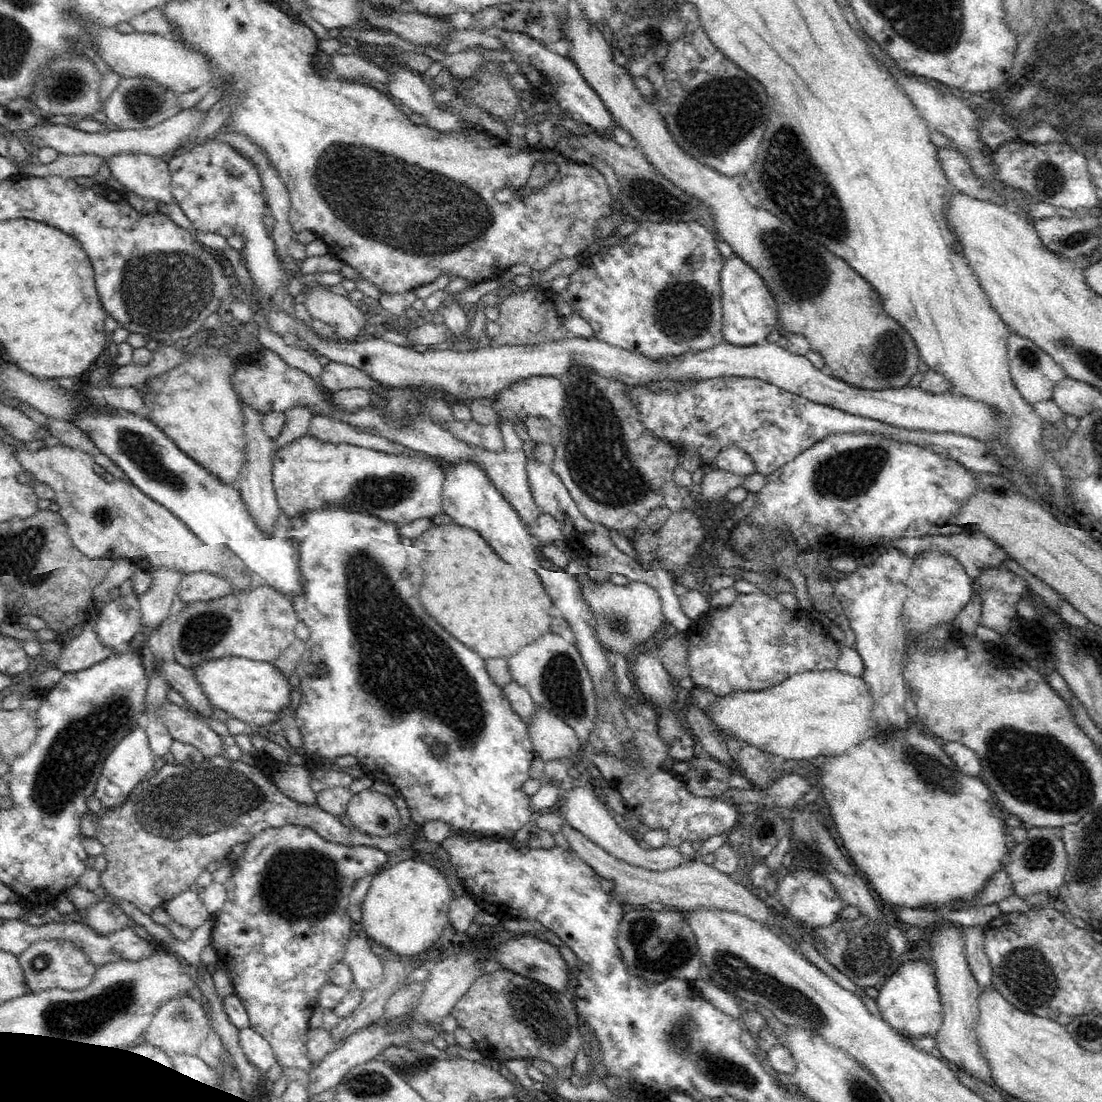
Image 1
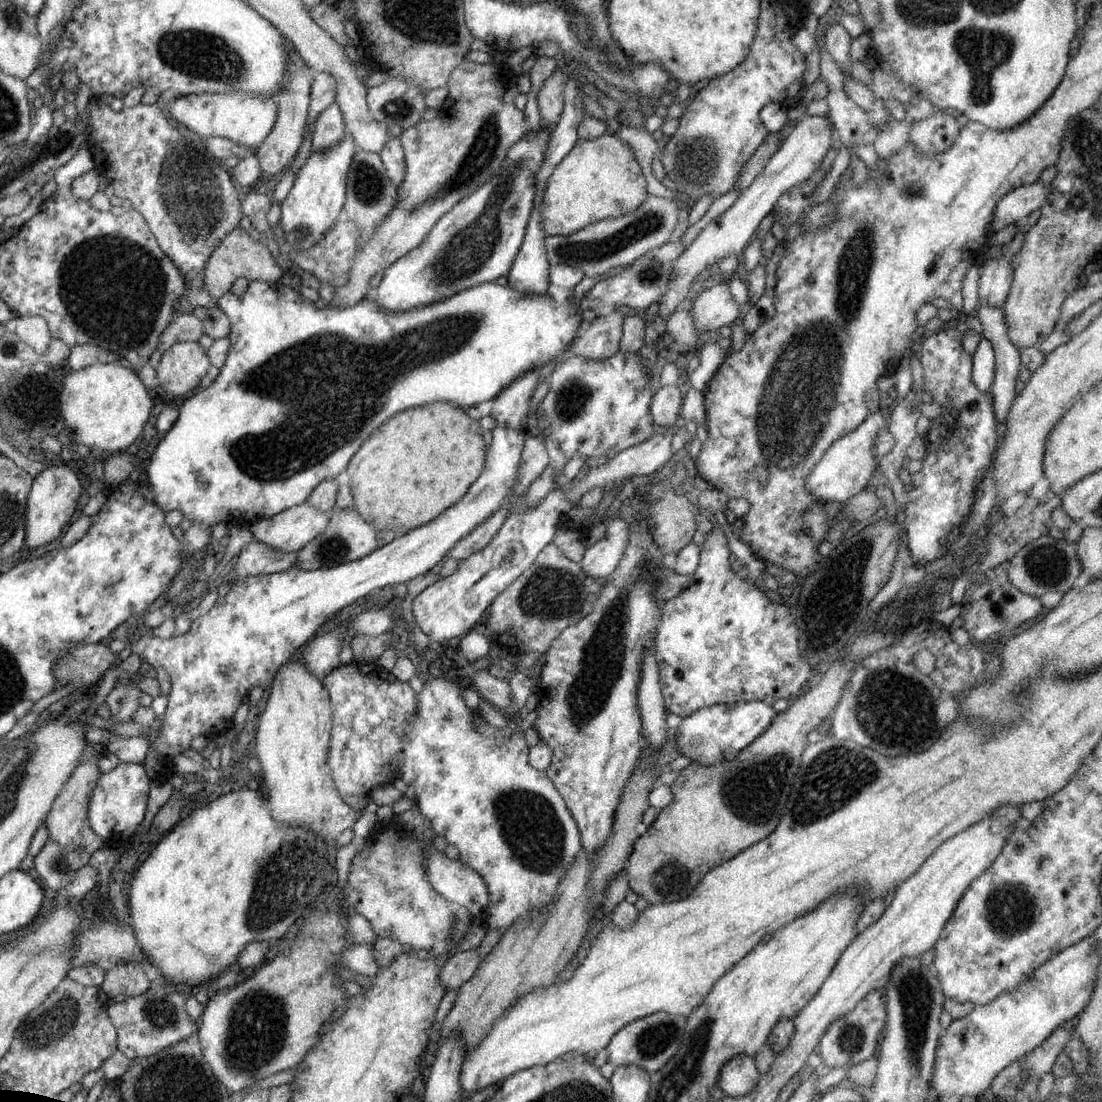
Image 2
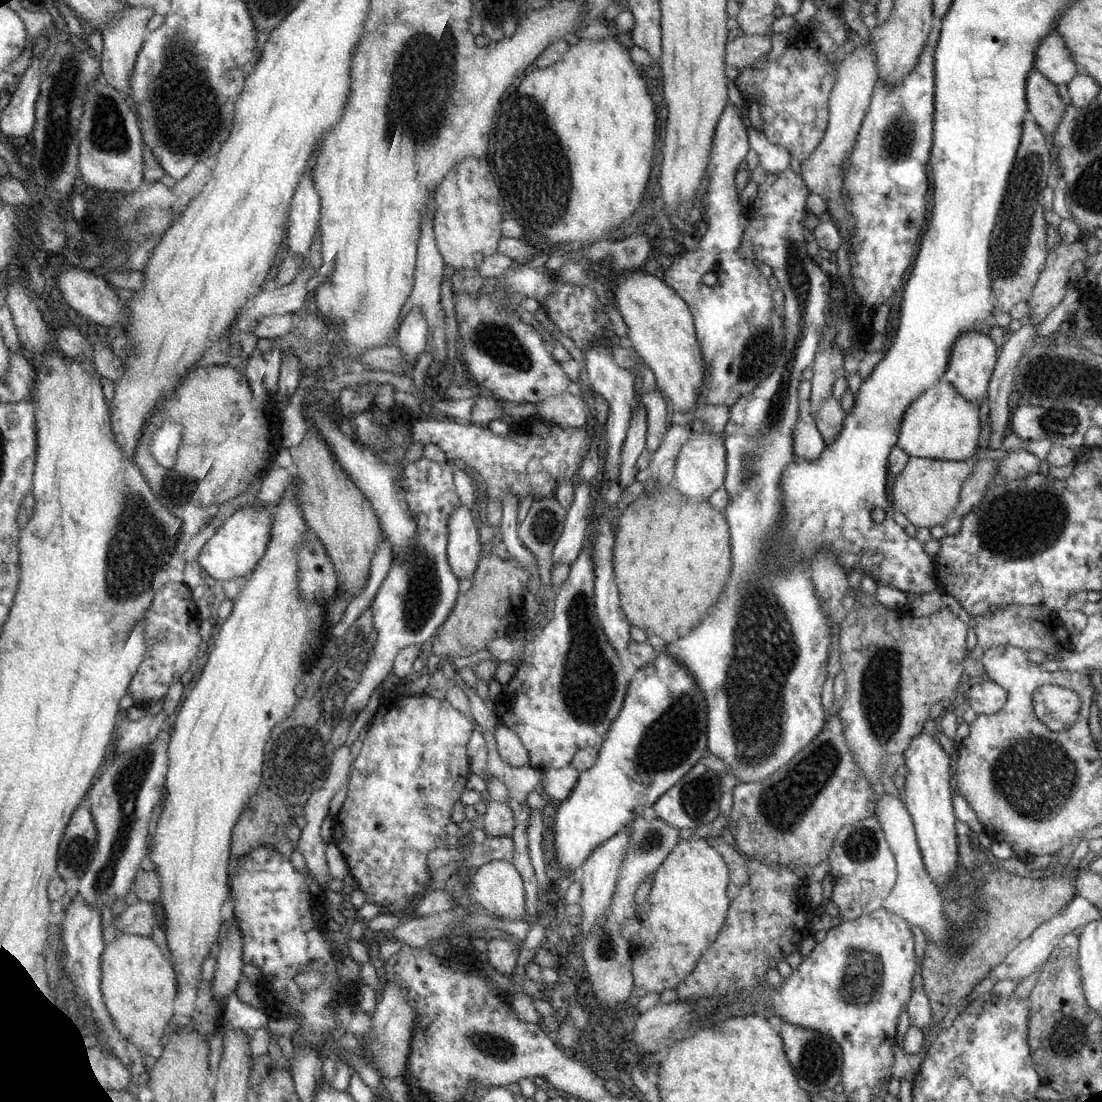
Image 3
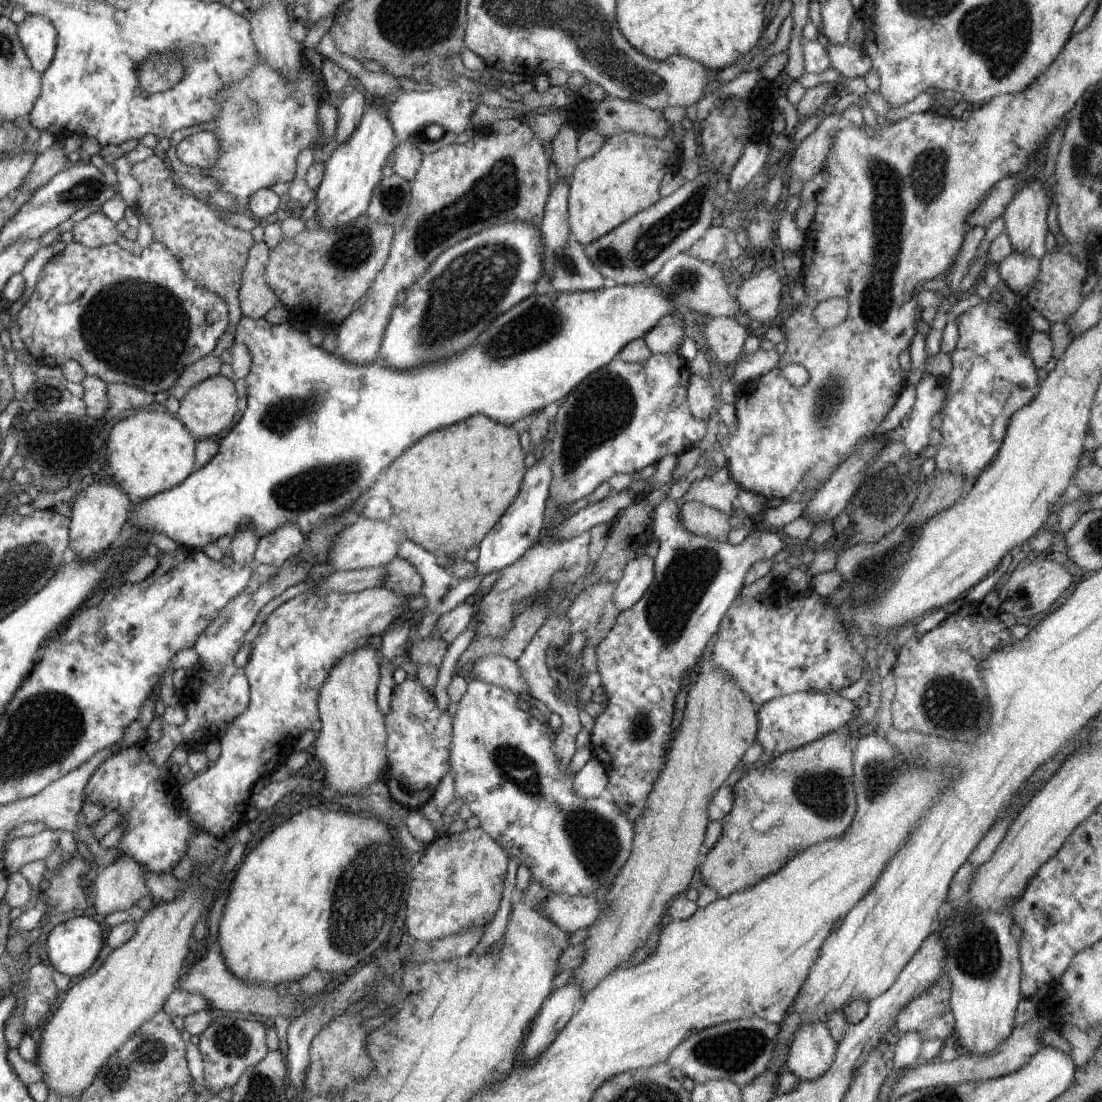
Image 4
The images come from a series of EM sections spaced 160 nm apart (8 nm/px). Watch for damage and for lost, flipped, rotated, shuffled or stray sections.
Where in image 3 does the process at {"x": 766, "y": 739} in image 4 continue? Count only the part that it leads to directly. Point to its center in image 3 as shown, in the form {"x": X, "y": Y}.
{"x": 237, "y": 546}

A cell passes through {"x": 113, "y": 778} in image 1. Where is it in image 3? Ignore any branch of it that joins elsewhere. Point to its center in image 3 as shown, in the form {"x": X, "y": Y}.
{"x": 1029, "y": 786}

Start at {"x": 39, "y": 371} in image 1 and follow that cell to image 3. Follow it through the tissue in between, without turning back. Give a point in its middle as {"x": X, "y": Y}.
{"x": 729, "y": 1090}

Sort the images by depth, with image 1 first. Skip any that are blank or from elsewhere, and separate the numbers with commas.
1, 2, 4, 3

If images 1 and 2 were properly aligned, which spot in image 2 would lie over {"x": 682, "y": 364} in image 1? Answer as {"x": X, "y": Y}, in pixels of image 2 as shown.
{"x": 646, "y": 678}

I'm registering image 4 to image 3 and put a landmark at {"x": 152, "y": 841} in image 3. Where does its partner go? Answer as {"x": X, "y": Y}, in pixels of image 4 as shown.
{"x": 1051, "y": 501}

